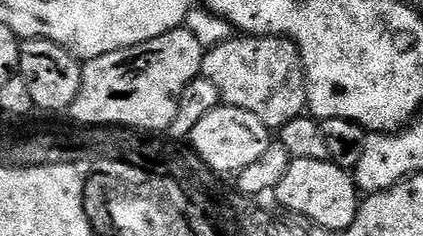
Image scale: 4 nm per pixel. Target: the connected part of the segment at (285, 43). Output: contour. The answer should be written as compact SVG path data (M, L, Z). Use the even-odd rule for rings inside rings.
M266 35L227 39L222 45L205 50L200 74L218 89L223 106L246 109L246 113L254 113L270 129L278 129L305 114L308 75L298 45L292 39Z

